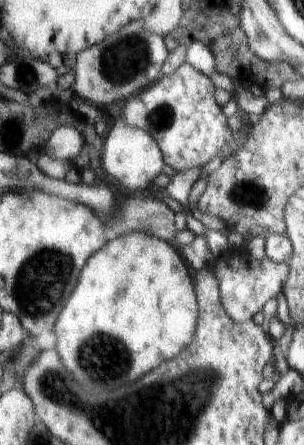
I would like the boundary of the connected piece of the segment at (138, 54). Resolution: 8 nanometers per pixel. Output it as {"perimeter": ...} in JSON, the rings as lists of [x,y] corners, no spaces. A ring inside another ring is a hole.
{"perimeter":[[[140,19],[132,21],[116,35],[110,35],[106,43],[98,43],[98,47],[88,47],[76,55],[76,65],[71,70],[75,74],[74,93],[95,106],[103,106],[144,91],[162,75],[161,67],[169,56],[164,42],[164,36],[148,31]]]}

